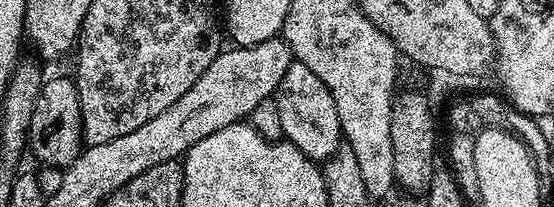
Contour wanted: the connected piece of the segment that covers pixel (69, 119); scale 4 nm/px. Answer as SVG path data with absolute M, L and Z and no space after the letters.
M69 75L43 79L40 94L32 98L29 105L32 110L28 133L28 152L34 155L39 165L65 170L76 162L82 153L82 115L80 114L80 94Z

